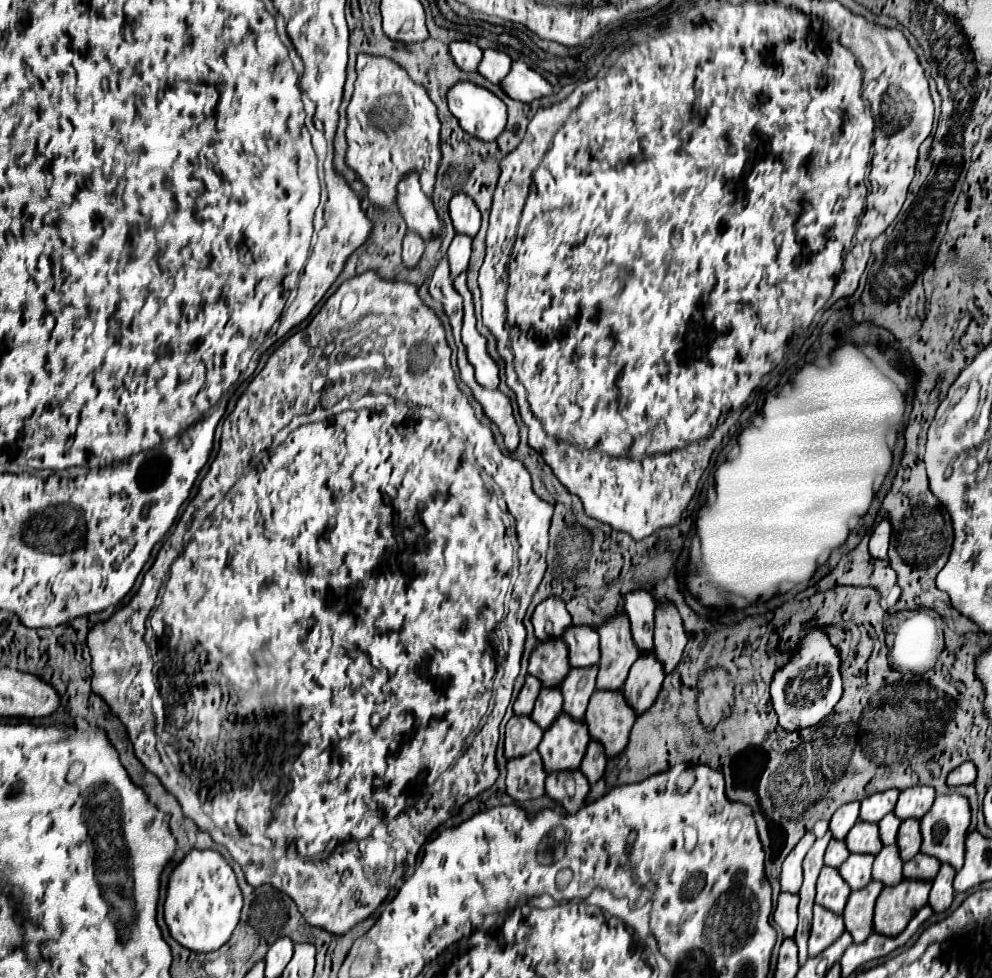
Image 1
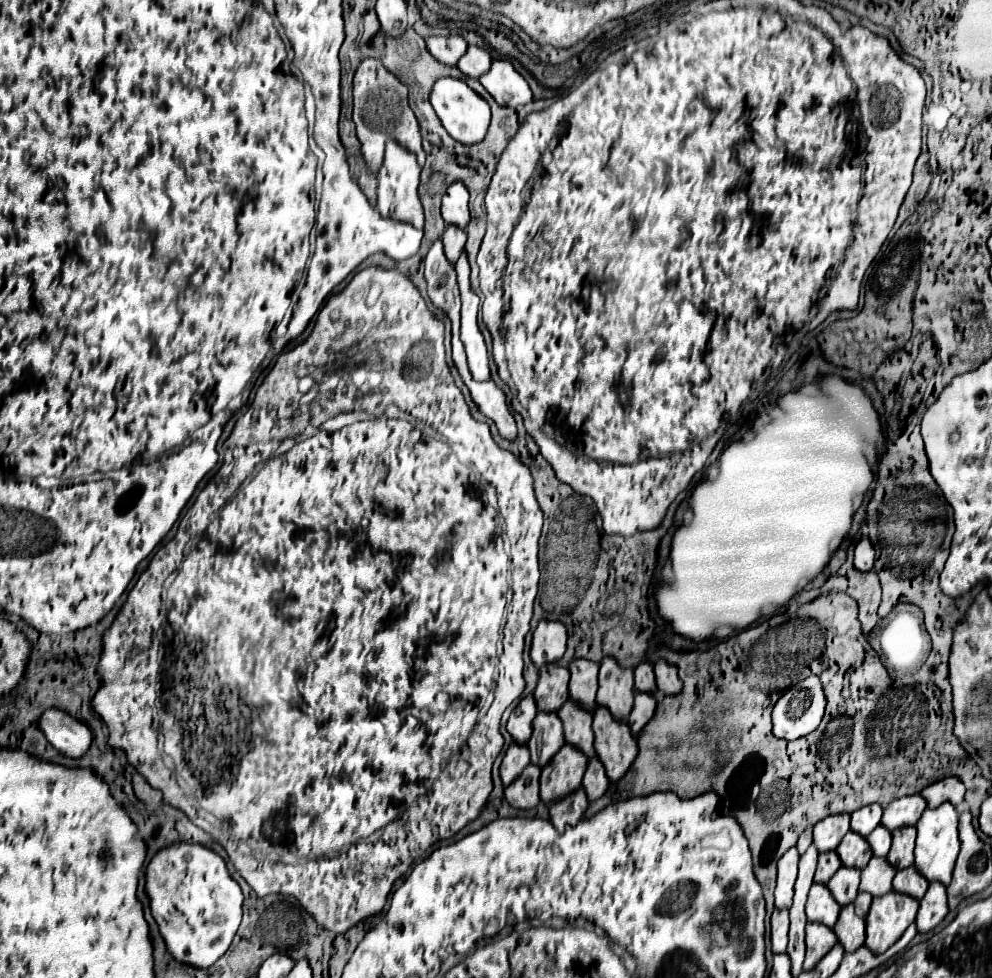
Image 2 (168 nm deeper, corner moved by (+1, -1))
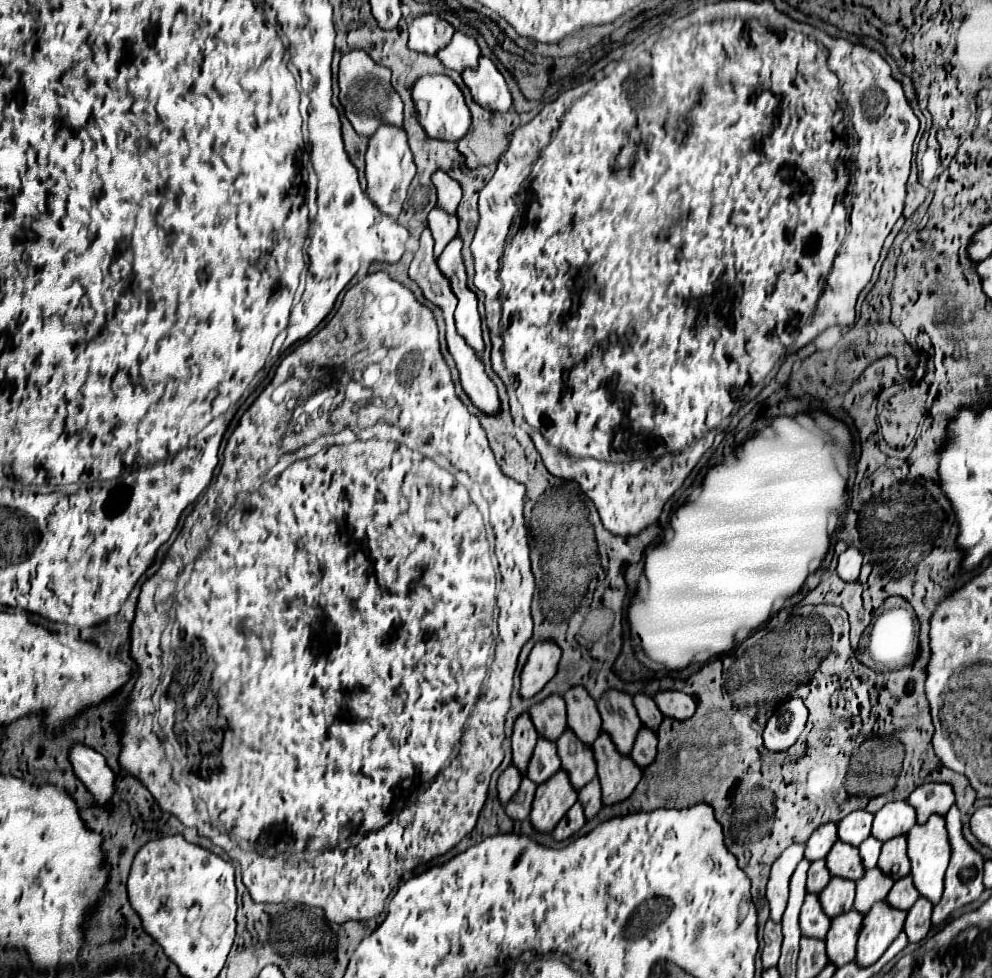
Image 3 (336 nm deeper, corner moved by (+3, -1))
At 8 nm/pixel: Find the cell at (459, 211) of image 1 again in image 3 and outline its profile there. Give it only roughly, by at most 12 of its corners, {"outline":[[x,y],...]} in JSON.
{"outline":[[444,171],[432,175],[438,207],[456,215],[462,187]]}

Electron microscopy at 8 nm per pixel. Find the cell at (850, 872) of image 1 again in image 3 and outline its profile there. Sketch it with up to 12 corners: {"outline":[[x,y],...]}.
{"outline":[[832,877],[818,897],[828,917],[854,905],[854,881]]}

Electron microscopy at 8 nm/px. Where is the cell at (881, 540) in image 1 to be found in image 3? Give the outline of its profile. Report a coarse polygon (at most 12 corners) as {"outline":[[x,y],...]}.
{"outline":[[848,547],[838,559],[838,575],[856,581],[862,569],[862,551]]}

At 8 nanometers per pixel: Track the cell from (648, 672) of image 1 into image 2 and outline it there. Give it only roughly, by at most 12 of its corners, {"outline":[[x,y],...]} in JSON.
{"outline":[[636,691],[634,709],[628,717],[634,737],[652,719],[656,699]]}

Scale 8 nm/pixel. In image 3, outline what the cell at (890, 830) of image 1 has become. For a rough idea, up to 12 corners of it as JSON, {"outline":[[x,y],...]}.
{"outline":[[876,837],[860,845],[866,869],[876,867],[884,843]]}

